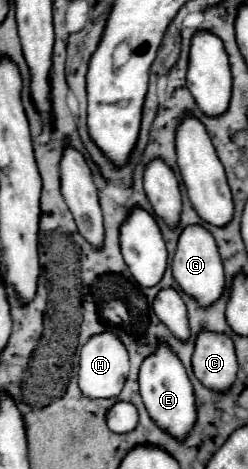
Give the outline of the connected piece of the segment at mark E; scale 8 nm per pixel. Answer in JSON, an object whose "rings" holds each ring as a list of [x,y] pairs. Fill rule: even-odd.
{"rings":[[[162,341],[162,345],[158,345],[158,349],[150,357],[146,357],[146,361],[140,367],[138,381],[140,381],[142,401],[144,401],[150,417],[170,435],[184,439],[184,435],[188,435],[188,431],[192,429],[192,425],[196,421],[194,393],[192,393],[192,383],[186,375],[182,361],[178,361],[178,357],[174,357],[174,353],[170,353],[170,345],[166,345],[166,341]]]}

